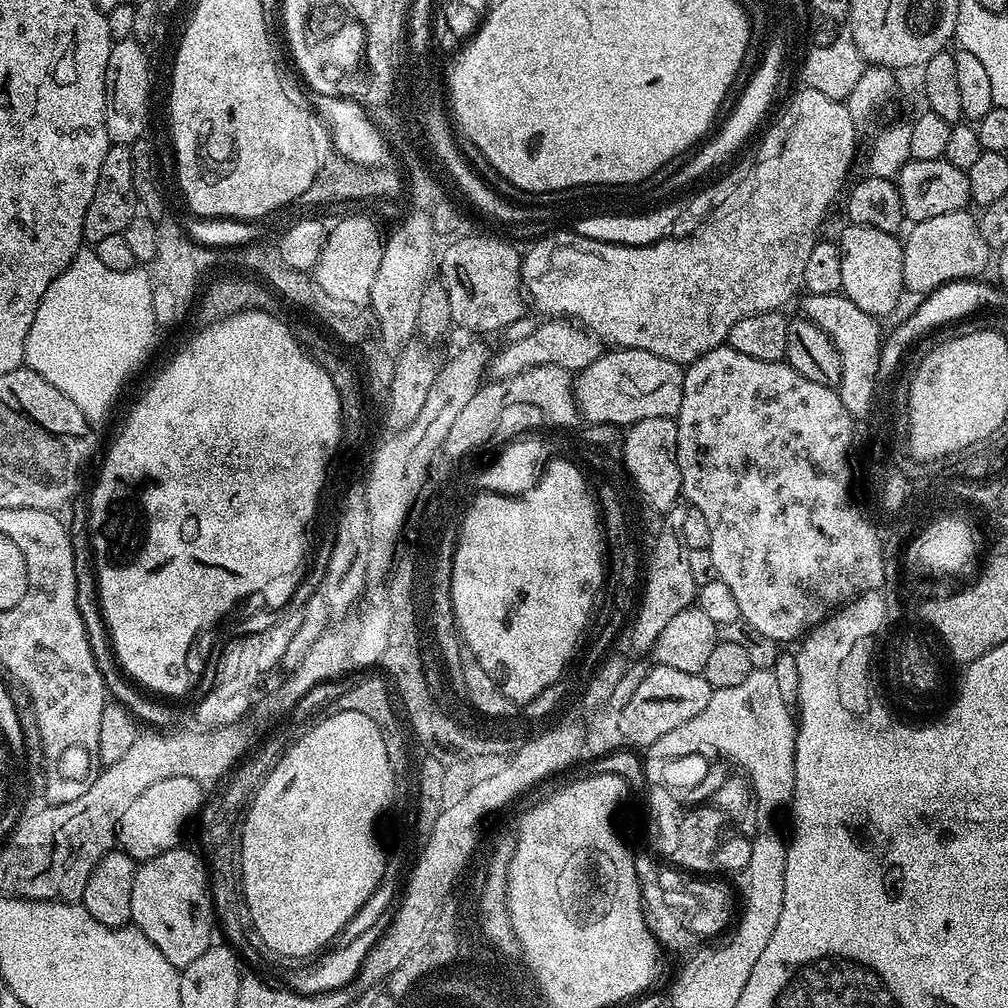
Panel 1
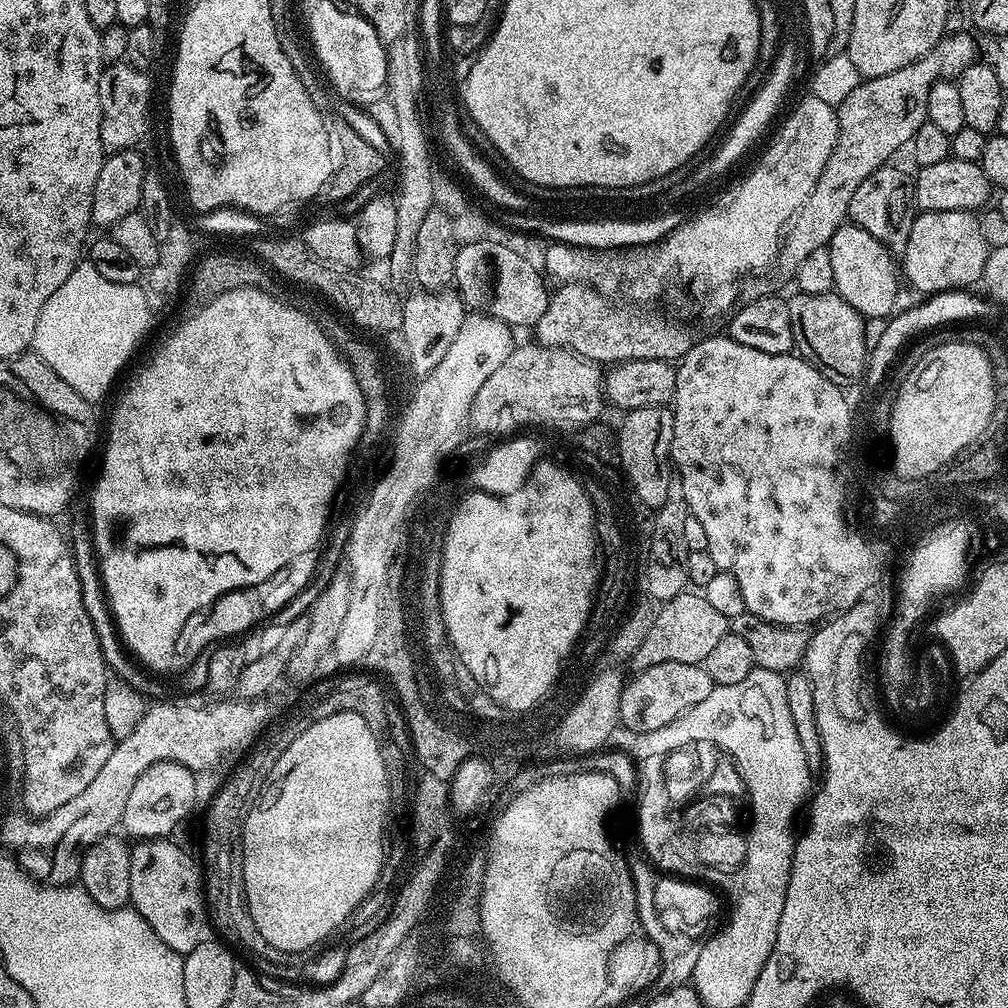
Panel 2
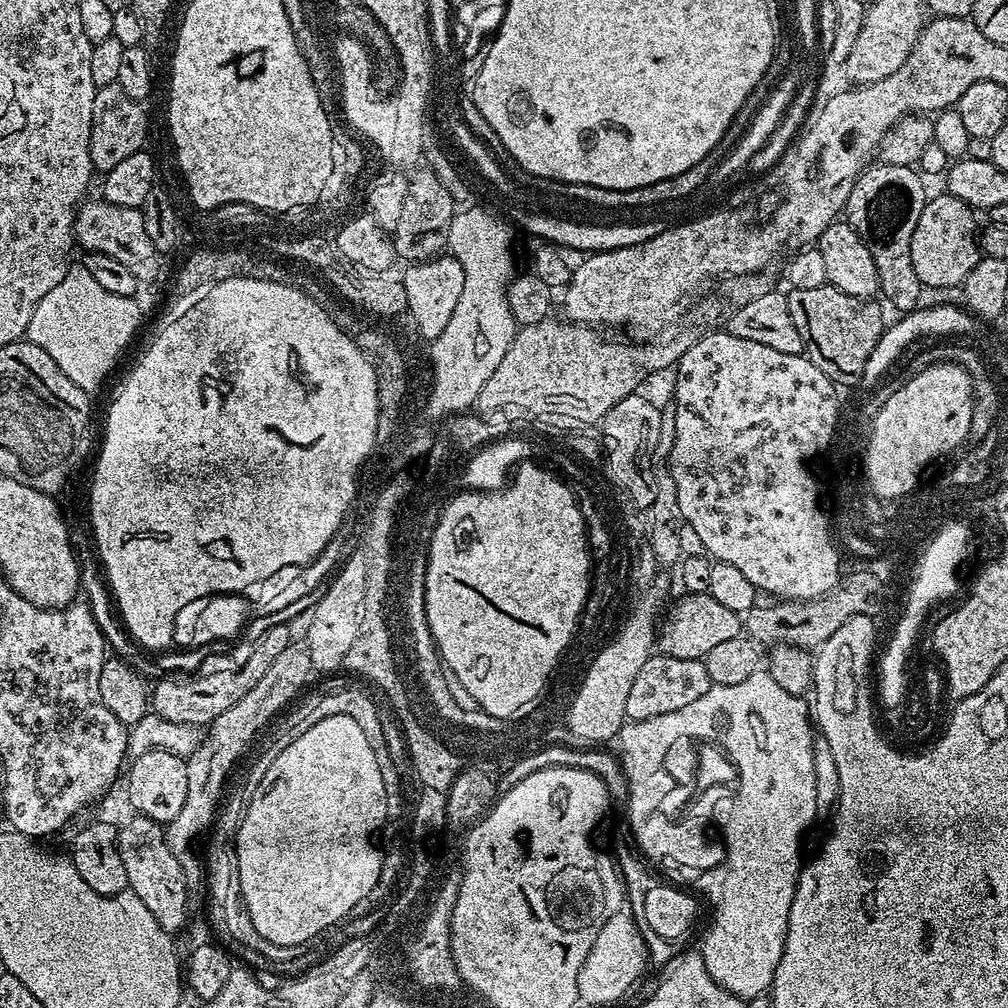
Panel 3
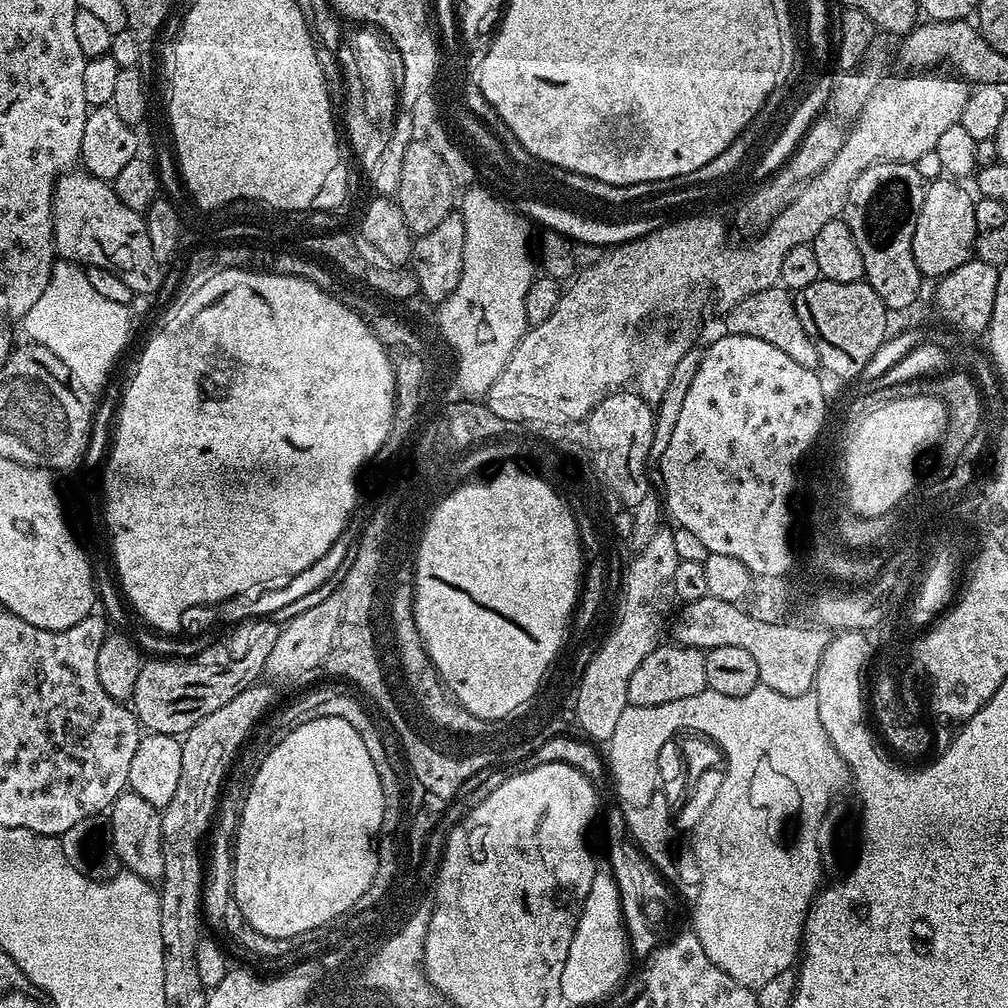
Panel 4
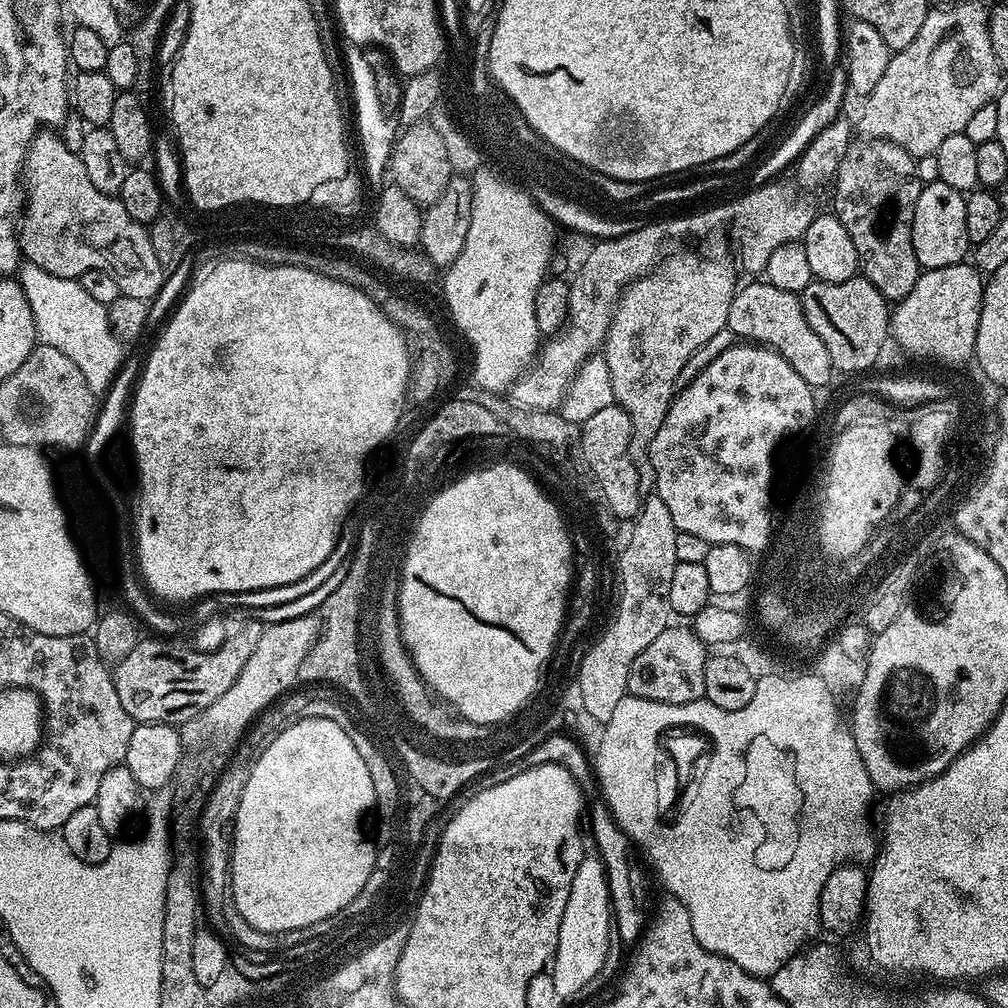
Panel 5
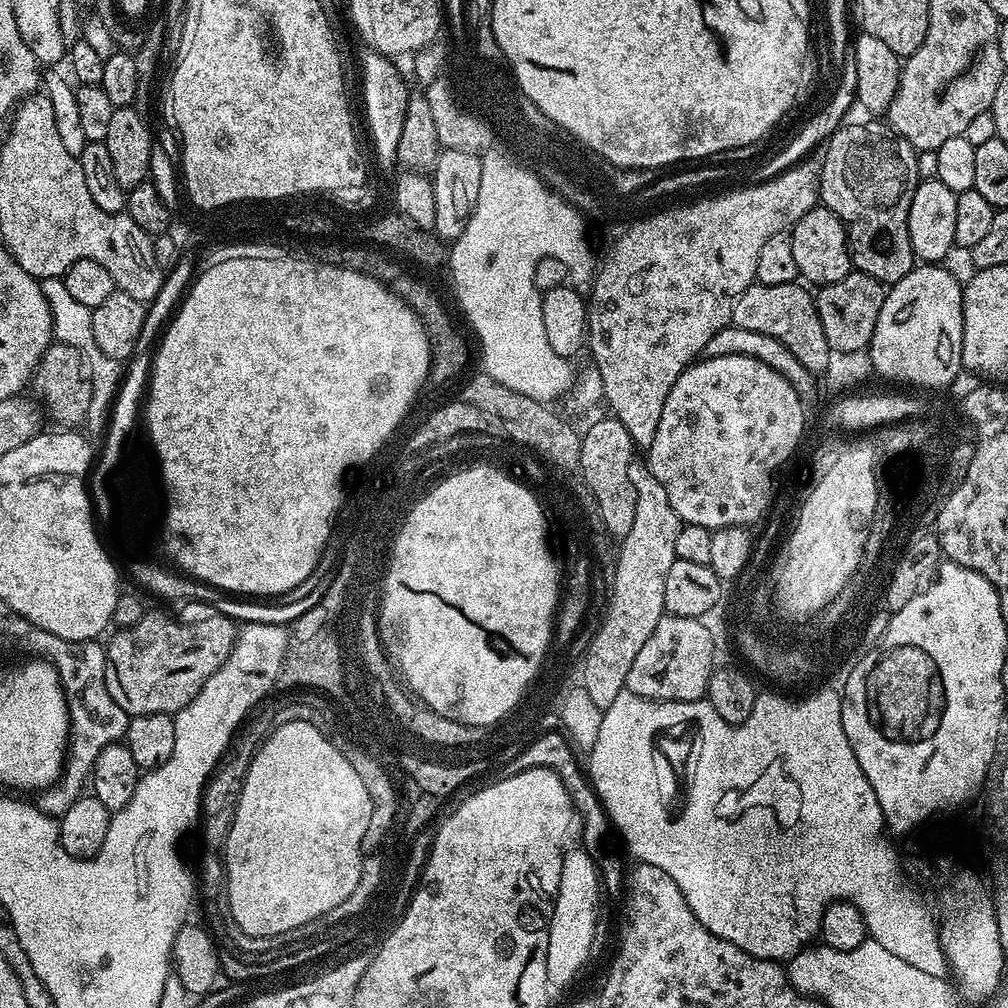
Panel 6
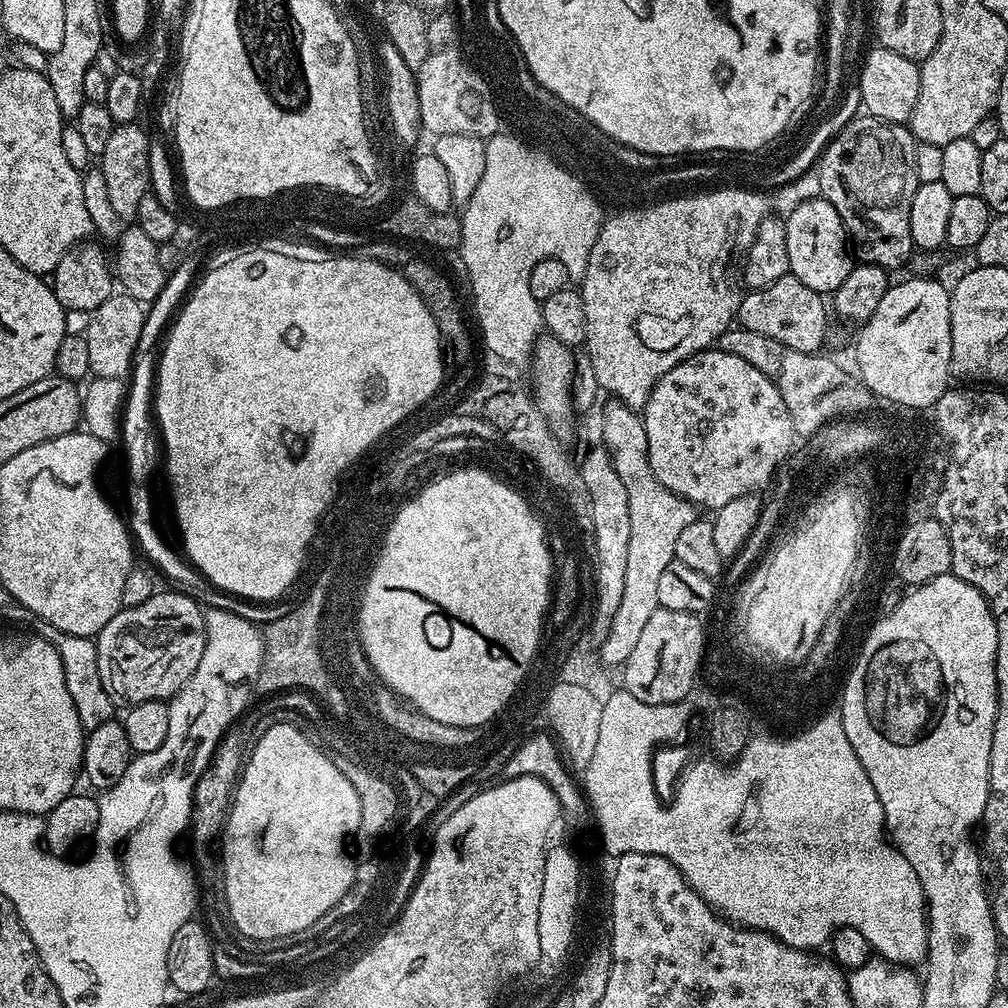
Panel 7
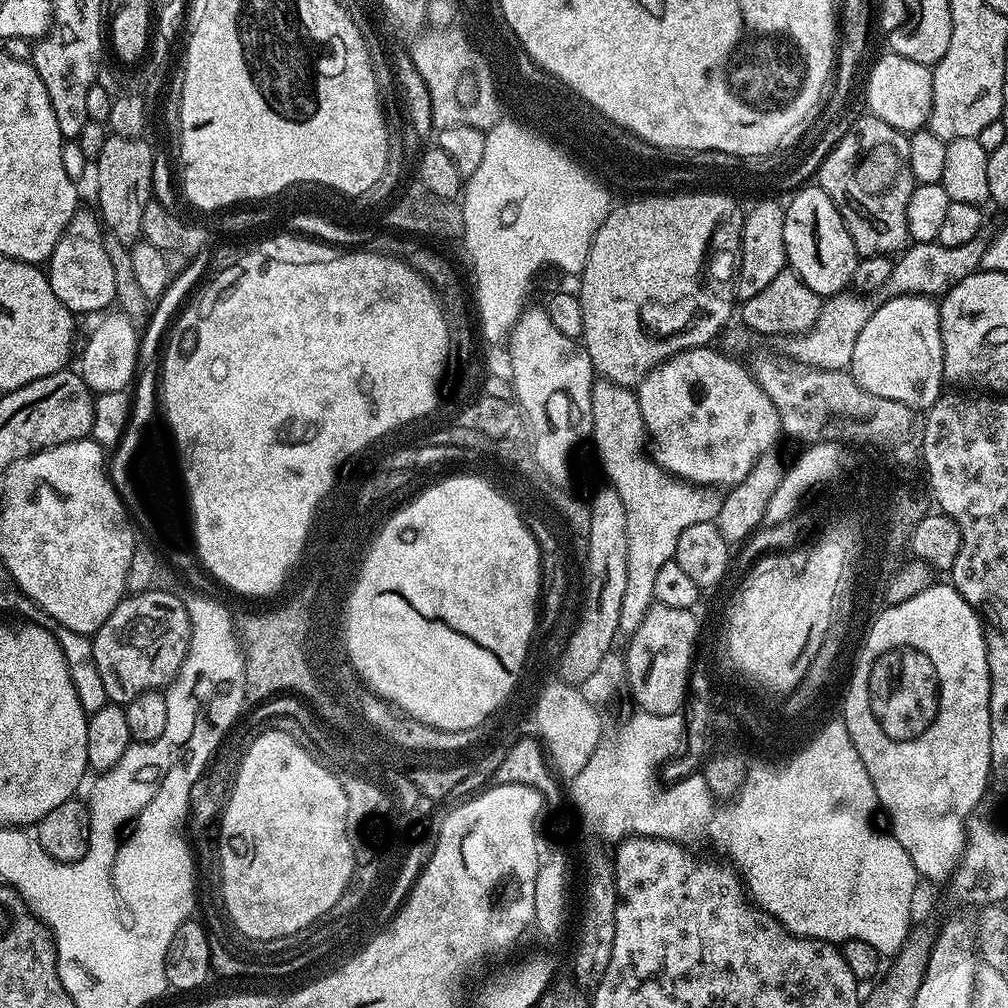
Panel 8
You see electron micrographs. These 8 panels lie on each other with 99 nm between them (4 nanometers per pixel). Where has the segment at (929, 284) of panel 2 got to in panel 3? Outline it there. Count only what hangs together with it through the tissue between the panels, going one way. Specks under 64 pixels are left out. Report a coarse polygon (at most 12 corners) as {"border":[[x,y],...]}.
{"border":[[925,199],[910,262],[926,287],[958,287],[981,260],[973,209]]}

